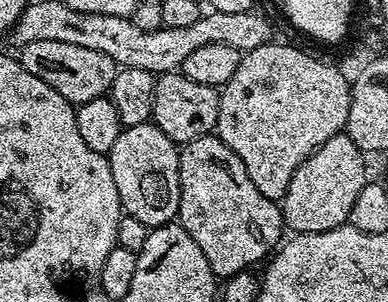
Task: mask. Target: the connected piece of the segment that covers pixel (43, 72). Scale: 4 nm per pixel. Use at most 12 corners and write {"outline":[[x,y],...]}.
{"outline":[[29,42],[17,58],[76,106],[107,96],[117,65],[101,50]]}

